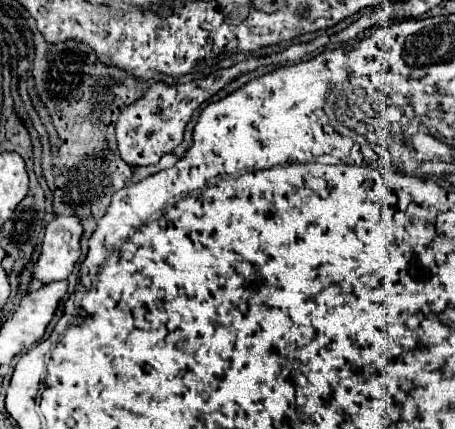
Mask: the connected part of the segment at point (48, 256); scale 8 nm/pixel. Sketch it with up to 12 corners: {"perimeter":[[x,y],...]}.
{"perimeter":[[83,223],[47,225],[33,277],[67,279],[81,255]]}

